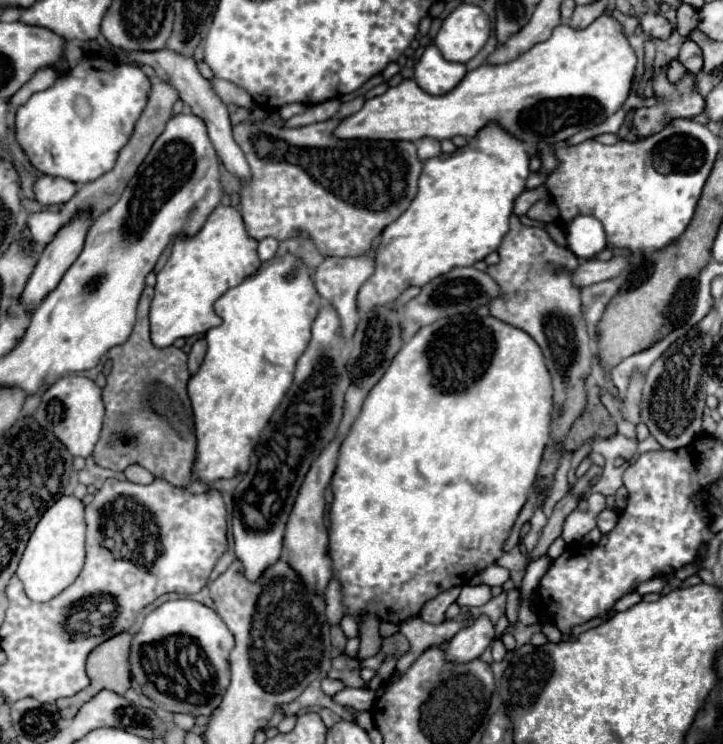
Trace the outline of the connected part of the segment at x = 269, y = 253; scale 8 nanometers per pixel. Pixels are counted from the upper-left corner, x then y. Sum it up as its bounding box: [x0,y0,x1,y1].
[259,237,279,261]

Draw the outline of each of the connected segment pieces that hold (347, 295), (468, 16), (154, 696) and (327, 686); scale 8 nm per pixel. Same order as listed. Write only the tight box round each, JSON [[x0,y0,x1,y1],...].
[[313,251,373,337],[435,3,489,63],[129,599,233,717],[321,677,345,695]]

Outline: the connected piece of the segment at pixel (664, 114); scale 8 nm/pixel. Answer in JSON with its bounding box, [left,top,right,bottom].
[631,69,705,139]

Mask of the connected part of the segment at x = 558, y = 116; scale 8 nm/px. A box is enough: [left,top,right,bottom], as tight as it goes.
[335,13,637,151]

